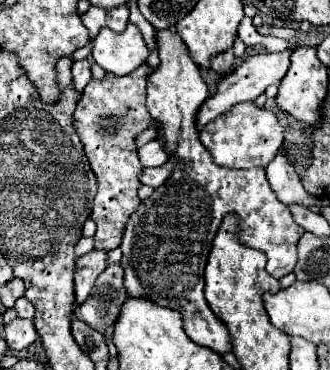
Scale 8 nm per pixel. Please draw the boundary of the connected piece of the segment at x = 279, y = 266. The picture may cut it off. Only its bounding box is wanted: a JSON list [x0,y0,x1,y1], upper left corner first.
[121,30,305,354]

